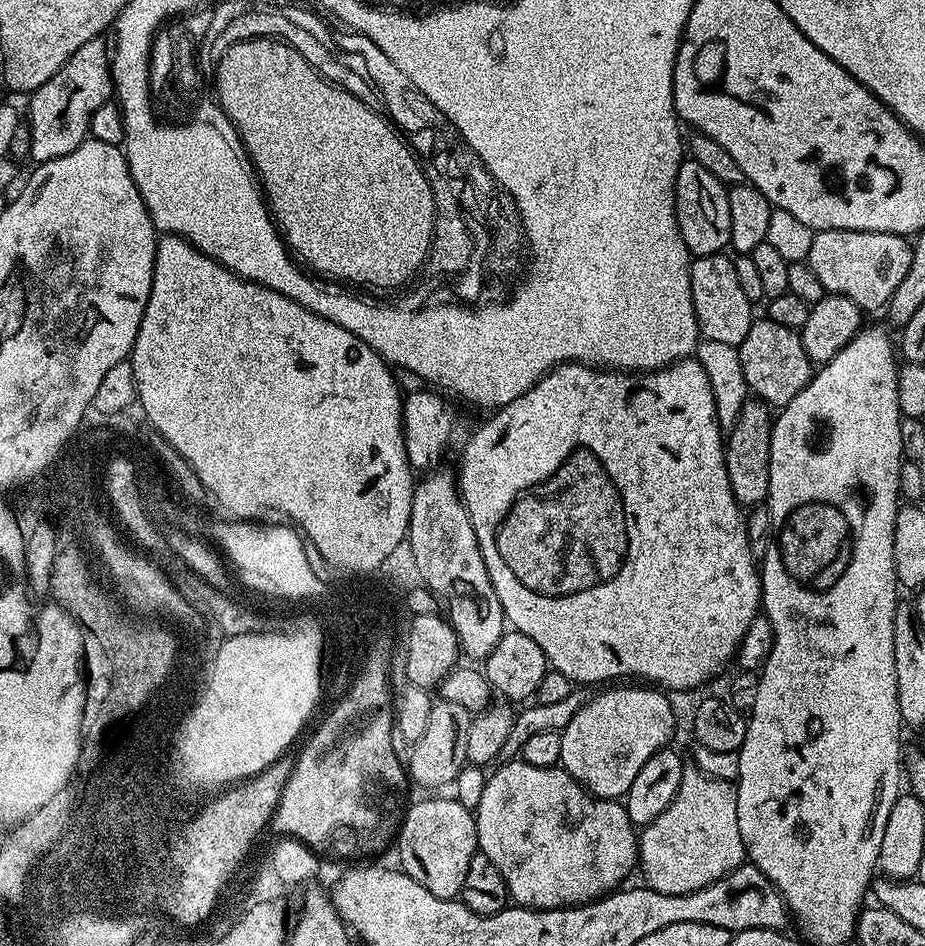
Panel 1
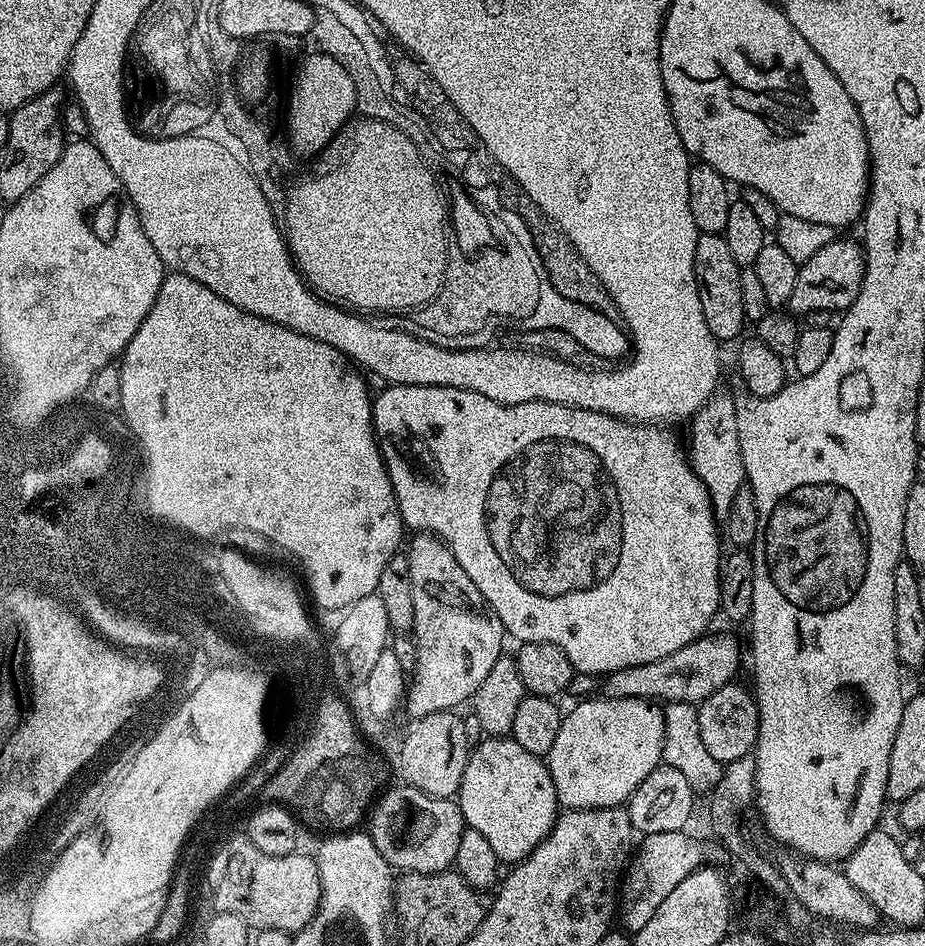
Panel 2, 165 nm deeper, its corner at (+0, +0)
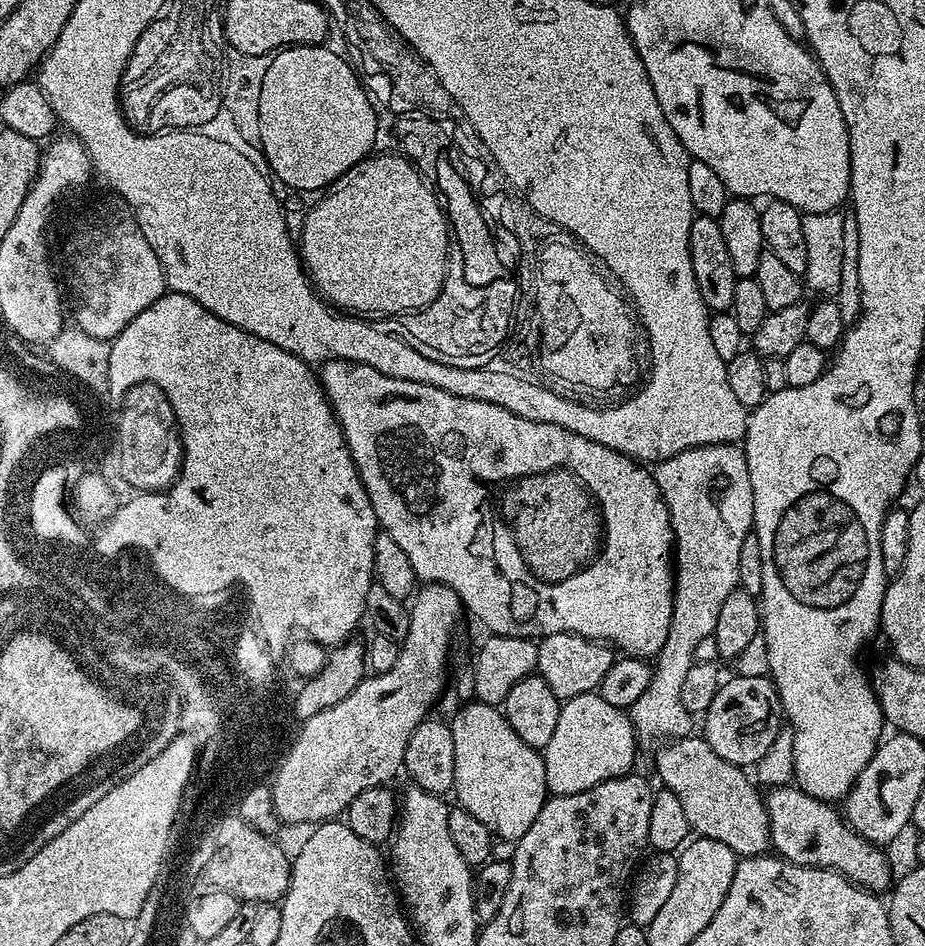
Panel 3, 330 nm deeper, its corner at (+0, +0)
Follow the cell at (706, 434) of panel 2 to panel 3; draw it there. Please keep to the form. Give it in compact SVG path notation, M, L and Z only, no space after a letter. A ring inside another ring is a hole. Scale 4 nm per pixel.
M739 443L707 444L682 450L682 454L674 454L674 458L659 461L655 465L654 475L672 519L675 568L672 617L670 634L666 634L662 650L654 657L650 686L646 686L638 702L634 702L630 719L632 728L641 741L661 739L660 741L667 742L679 740L681 736L689 735L693 731L694 716L682 704L682 682L685 681L686 672L697 662L695 650L698 642L707 636L715 637L722 602L726 602L728 595L739 585L738 557L742 551L742 538L749 536L754 528L754 490L750 486L744 449Z

